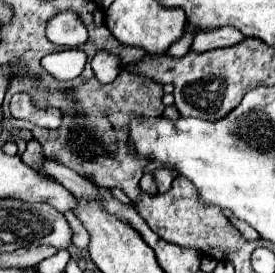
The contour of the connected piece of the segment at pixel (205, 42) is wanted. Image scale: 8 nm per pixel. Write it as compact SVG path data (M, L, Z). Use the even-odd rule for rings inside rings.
M231 26L219 28L219 30L209 30L209 32L197 32L193 40L193 50L195 52L207 52L215 48L227 48L233 44L243 42L243 34L239 30L233 30Z

